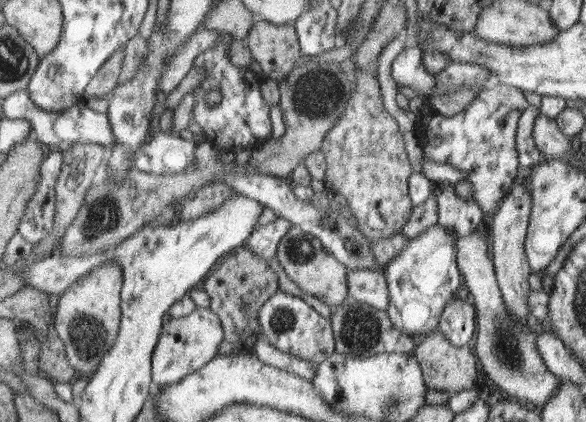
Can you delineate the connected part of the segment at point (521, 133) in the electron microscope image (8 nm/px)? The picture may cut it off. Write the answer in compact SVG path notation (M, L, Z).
M529 106L518 119L516 129L516 148L518 161L525 172L544 160L539 149L535 147L533 139L533 126L537 116L540 115L540 109L535 106Z

